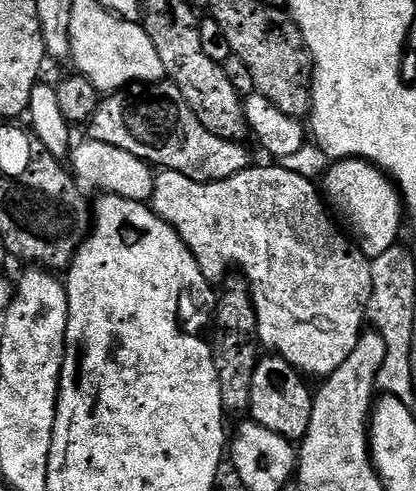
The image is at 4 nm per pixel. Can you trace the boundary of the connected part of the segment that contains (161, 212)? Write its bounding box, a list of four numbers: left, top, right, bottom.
[150,166,373,378]

